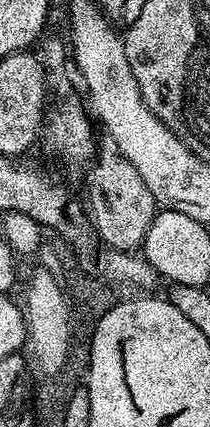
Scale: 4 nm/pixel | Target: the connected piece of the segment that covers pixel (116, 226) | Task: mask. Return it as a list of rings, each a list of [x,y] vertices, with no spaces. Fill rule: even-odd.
[[[109,138],[101,141],[86,172],[86,200],[90,221],[99,241],[107,249],[131,252],[141,249],[148,234],[148,226],[156,215],[156,203],[150,190],[140,178],[139,171],[118,151],[116,142]]]

